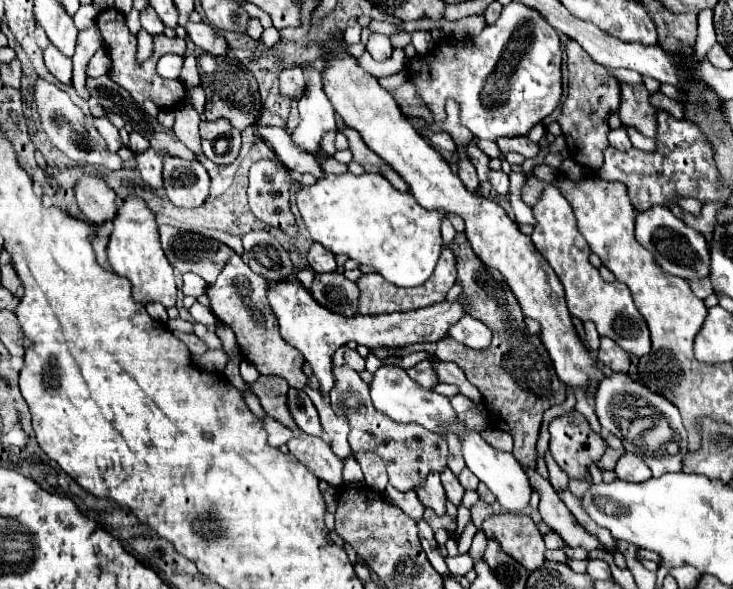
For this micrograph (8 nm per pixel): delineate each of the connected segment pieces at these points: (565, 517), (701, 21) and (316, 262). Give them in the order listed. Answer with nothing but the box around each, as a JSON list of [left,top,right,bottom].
[[524,467,604,551],[696,11,716,59],[308,243,336,273]]

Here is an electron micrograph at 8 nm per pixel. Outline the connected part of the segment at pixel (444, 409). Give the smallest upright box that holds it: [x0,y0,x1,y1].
[370,365,456,431]

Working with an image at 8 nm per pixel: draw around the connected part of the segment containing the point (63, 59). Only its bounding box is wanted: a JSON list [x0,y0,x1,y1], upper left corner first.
[44,45,72,85]

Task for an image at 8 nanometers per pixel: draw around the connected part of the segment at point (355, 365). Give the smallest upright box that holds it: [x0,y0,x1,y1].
[344,349,364,371]

